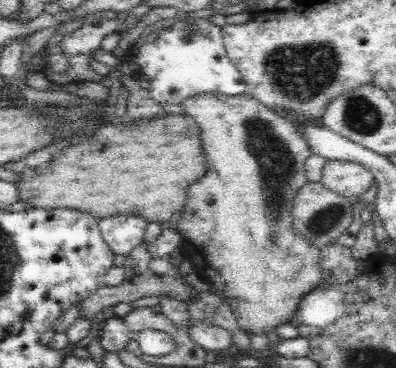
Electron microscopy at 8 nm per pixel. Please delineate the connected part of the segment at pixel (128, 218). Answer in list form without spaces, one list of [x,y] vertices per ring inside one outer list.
[[[111,215],[98,220],[105,242],[116,255],[128,255],[143,242],[146,221],[141,215]]]

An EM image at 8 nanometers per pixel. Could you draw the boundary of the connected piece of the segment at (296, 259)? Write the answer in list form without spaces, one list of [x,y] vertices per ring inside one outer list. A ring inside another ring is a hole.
[[[200,93],[182,101],[180,108],[182,109],[182,115],[196,120],[198,128],[201,128],[201,142],[206,156],[207,171],[204,177],[198,182],[194,182],[193,186],[189,188],[185,204],[170,220],[167,227],[177,231],[180,235],[181,246],[179,248],[184,260],[190,261],[196,272],[207,282],[210,284],[218,283],[219,287],[225,291],[227,298],[229,298],[232,313],[236,317],[240,328],[245,331],[251,330],[261,333],[264,328],[274,330],[280,324],[288,324],[290,320],[295,319],[294,314],[301,298],[312,292],[322,278],[322,269],[318,265],[320,250],[310,244],[308,239],[298,235],[292,227],[293,202],[296,200],[298,190],[308,182],[305,177],[304,162],[311,156],[310,146],[306,143],[306,140],[302,139],[301,132],[298,131],[295,124],[286,120],[284,116],[277,115],[275,111],[267,110],[267,107],[258,102],[250,93],[231,97],[220,93]]]

